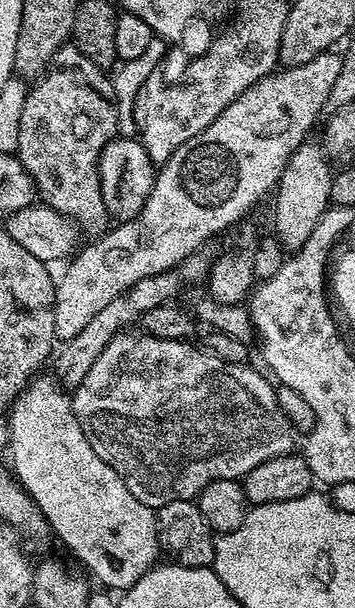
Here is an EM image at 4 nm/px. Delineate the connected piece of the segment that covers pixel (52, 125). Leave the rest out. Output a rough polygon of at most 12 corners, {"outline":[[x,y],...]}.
{"outline":[[73,44],[28,89],[17,157],[80,231],[108,229],[109,78]]}

